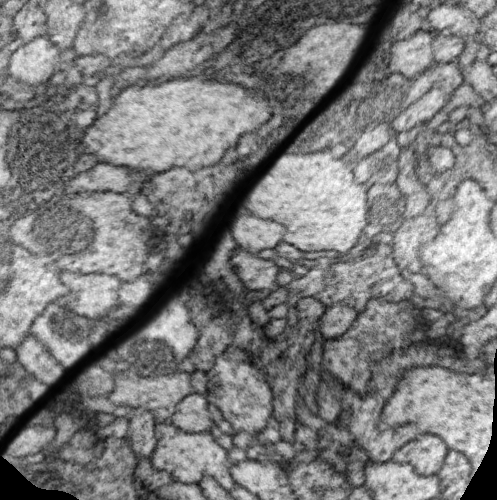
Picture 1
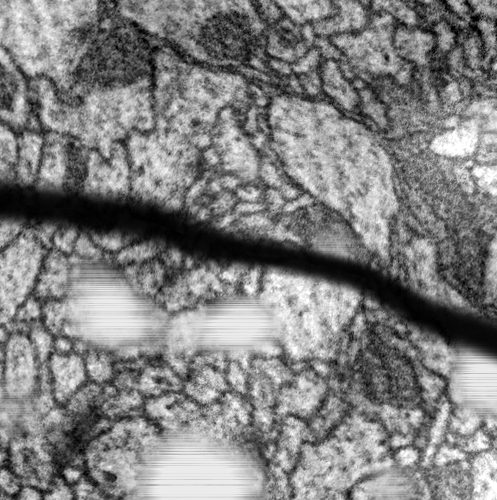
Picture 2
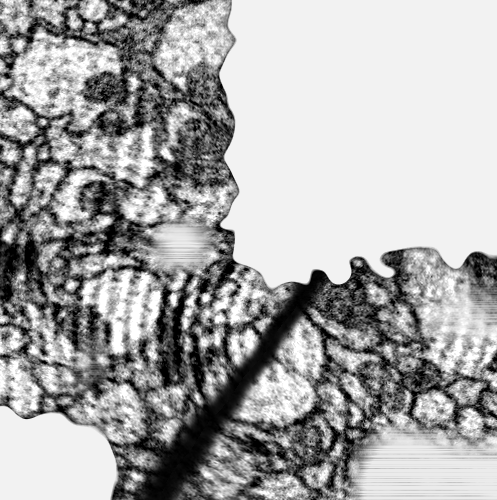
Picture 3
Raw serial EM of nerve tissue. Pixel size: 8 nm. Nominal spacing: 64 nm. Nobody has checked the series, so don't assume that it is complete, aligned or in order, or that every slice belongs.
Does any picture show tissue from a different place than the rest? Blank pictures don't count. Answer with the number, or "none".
none

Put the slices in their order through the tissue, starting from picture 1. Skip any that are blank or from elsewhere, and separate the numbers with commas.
1, 3, 2

